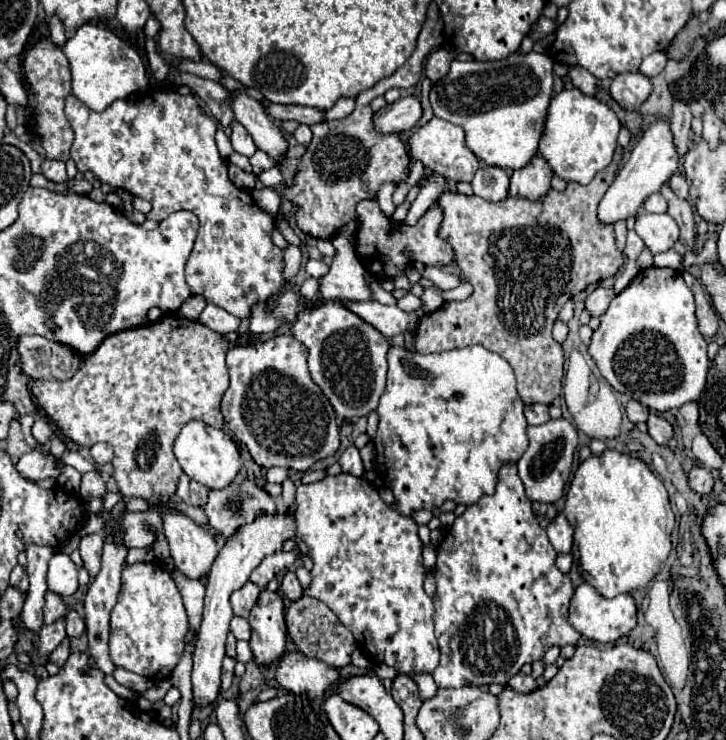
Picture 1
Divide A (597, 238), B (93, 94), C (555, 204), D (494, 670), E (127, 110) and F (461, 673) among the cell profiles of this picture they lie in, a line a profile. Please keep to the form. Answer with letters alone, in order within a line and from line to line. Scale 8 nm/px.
A C
B
D F
E

